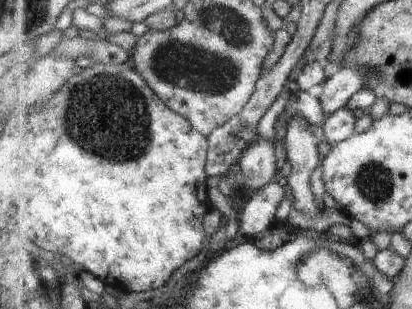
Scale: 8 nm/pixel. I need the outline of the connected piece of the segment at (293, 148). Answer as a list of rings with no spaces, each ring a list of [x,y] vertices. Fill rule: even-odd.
[[[297,114],[288,127],[286,142],[288,161],[292,163],[292,173],[285,182],[294,193],[294,206],[307,216],[321,213],[319,198],[311,186],[313,174],[321,163],[321,153],[317,136],[310,130],[311,124],[302,114]]]

